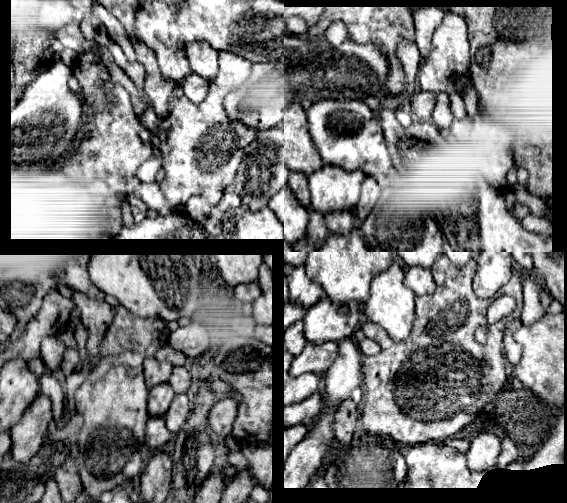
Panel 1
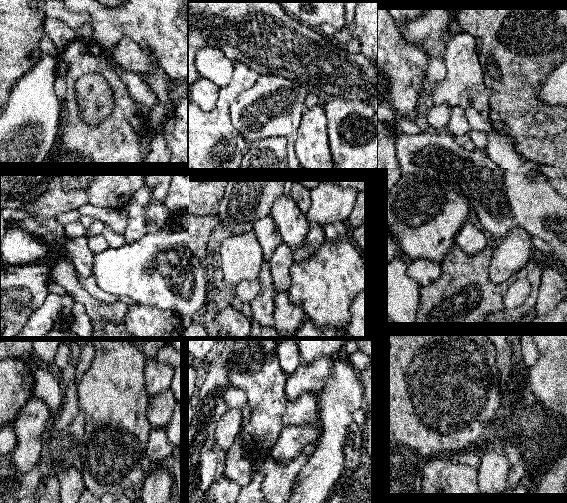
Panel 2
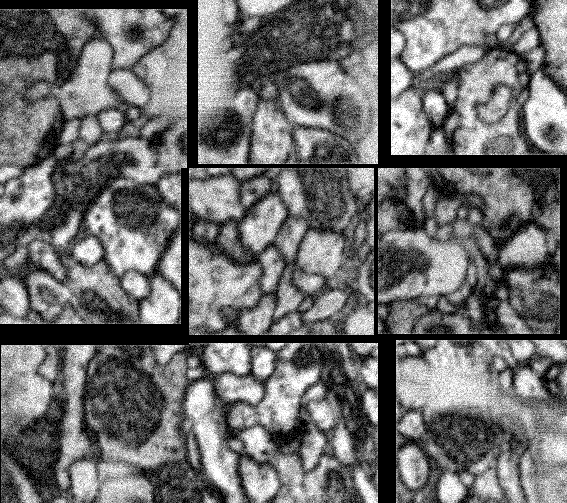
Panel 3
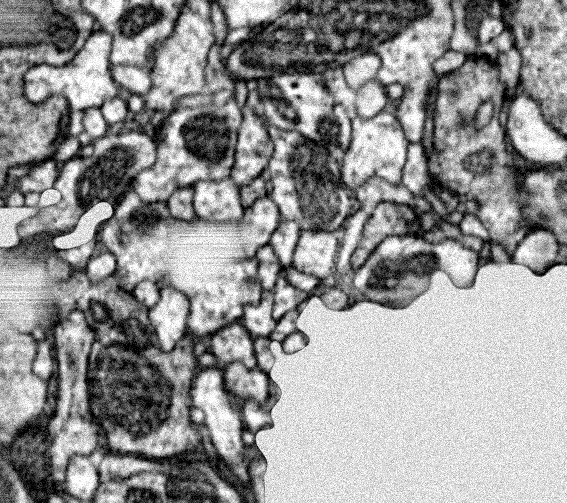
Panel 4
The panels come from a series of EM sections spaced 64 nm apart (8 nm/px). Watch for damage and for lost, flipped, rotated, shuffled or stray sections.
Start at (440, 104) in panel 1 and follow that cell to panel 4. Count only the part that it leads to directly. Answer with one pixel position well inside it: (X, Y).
(94, 125)

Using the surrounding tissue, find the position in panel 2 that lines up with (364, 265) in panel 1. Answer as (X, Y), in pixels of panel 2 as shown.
(342, 286)

